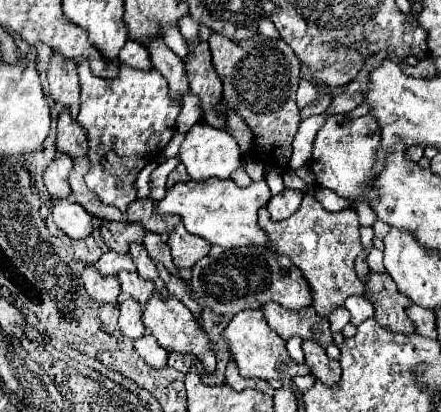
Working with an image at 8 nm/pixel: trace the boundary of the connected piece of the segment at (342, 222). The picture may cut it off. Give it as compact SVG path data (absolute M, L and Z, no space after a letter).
M305 195L301 207L283 221L273 221L267 209L259 211L259 225L267 231L271 245L303 271L313 291L313 307L321 317L341 307L349 295L363 295L365 287L355 273L355 257L363 251L359 221L353 209L339 213L325 211L313 195Z

